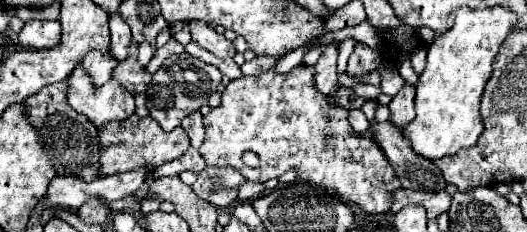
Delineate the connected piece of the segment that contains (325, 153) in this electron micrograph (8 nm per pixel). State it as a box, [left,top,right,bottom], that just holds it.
[200,65,400,213]

